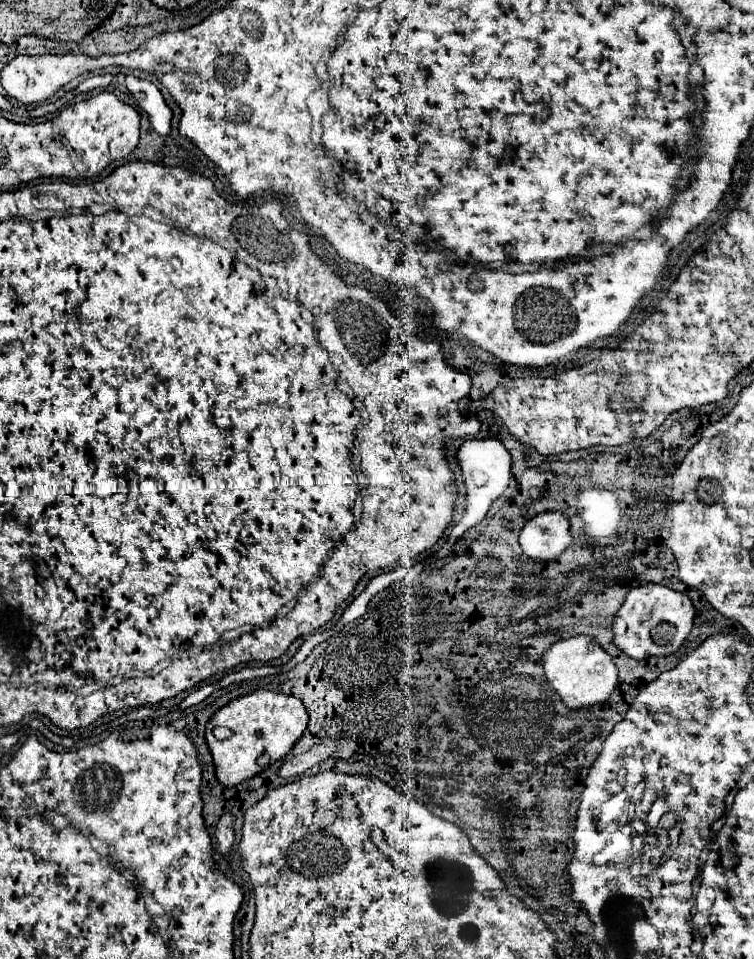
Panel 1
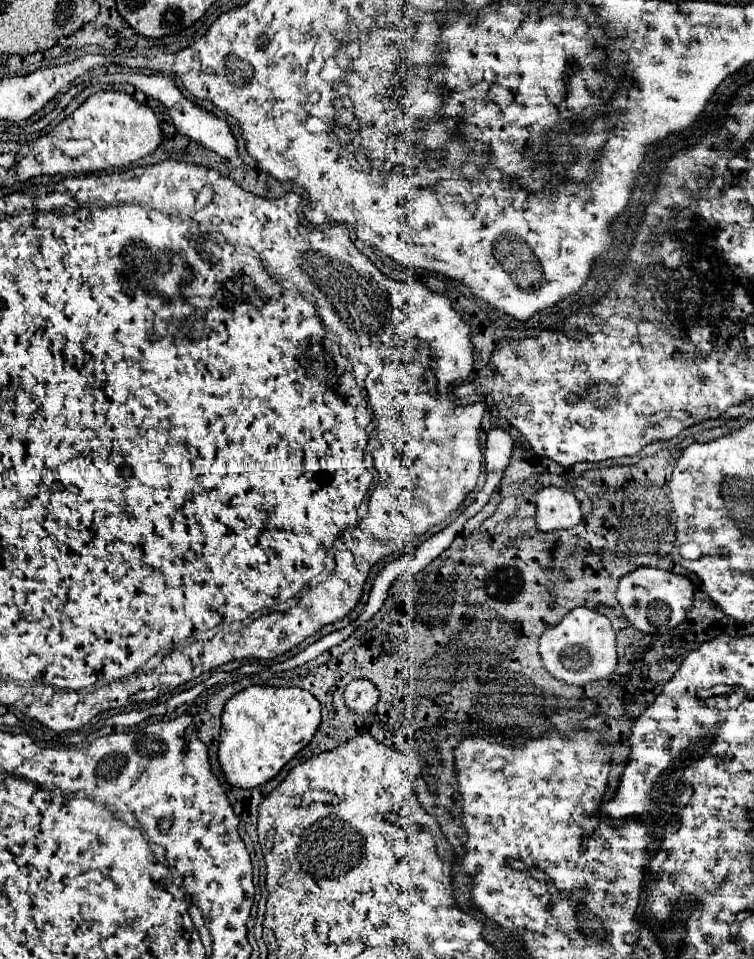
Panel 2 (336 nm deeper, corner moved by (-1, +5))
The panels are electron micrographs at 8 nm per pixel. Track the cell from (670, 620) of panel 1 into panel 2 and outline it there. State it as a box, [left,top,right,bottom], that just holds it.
[617,566,693,634]

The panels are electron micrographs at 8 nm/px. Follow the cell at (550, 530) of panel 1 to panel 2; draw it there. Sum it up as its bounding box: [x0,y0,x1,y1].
[537,488,581,532]

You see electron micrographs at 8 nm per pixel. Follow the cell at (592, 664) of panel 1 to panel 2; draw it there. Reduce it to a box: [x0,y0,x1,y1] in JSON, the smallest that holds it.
[539,608,617,686]

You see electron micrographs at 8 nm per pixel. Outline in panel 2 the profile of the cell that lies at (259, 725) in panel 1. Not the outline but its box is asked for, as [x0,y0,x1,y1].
[219,686,321,790]

